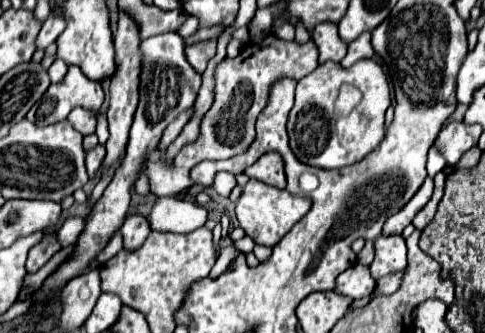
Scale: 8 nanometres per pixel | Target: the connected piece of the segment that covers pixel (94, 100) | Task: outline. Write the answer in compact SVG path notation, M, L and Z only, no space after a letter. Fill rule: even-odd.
M69 66L67 76L59 84L51 84L43 98L29 110L27 118L37 126L61 122L77 106L97 112L103 104L103 88L89 82L77 66Z

